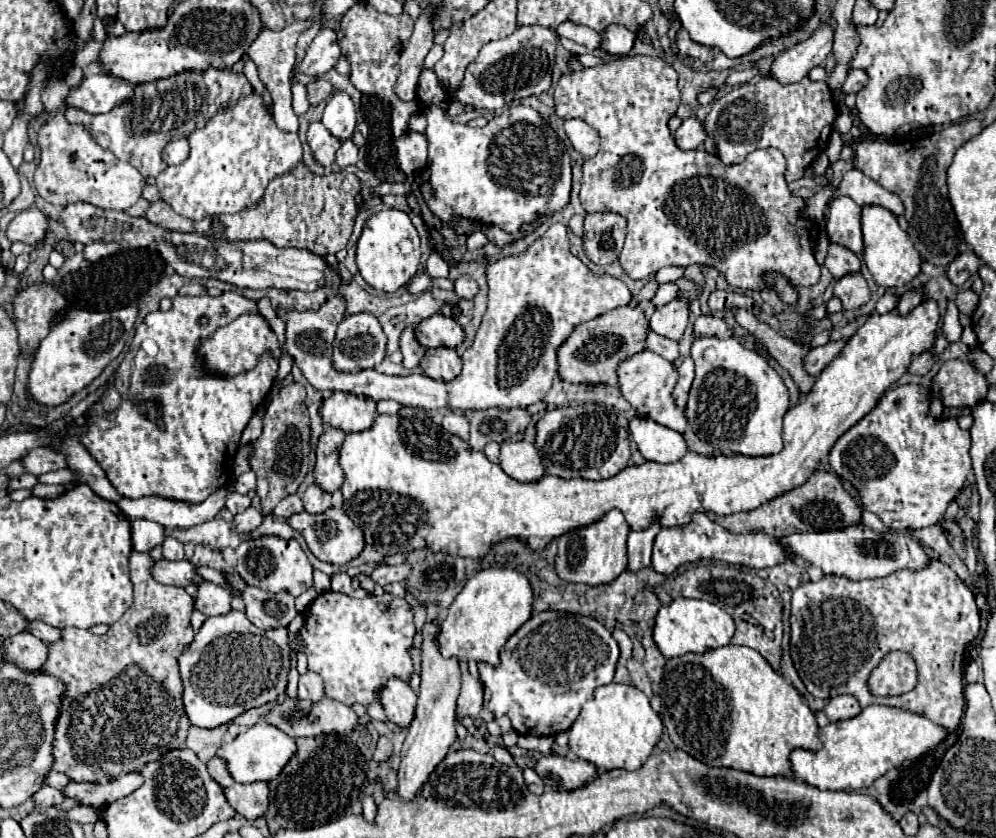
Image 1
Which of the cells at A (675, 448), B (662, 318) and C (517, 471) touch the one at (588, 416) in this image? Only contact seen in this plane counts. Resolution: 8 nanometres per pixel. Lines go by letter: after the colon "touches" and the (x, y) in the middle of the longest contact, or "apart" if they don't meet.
A: touches (629, 436)
B: apart
C: touches (541, 458)

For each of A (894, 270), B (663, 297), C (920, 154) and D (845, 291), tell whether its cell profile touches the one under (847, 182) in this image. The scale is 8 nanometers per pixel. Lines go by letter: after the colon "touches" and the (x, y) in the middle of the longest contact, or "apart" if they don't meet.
A: touches (881, 206)
B: apart
C: touches (883, 188)
D: apart

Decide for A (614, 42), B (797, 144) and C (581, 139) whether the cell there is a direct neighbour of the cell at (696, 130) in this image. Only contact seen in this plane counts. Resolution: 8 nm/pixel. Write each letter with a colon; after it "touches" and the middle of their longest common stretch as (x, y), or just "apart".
A: apart
B: touches (705, 129)
C: apart

